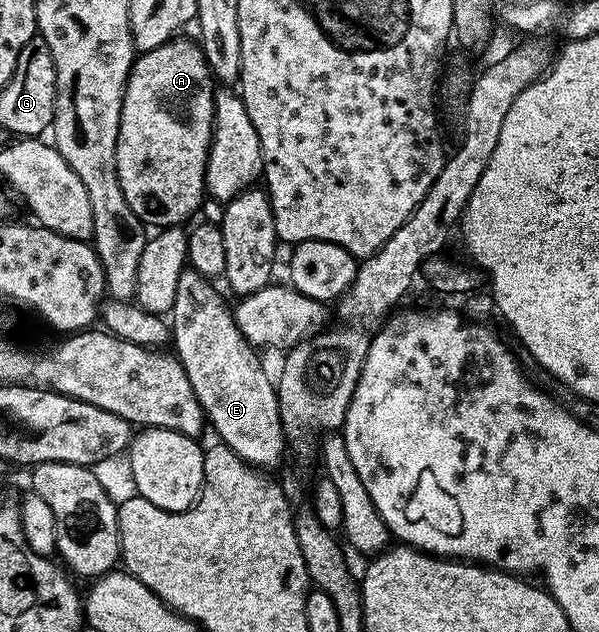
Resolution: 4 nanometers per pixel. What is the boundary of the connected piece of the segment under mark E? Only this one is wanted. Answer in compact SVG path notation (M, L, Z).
M186 267L179 275L179 287L175 287L175 303L171 310L171 346L177 362L183 367L187 379L191 383L191 391L195 391L195 399L205 412L205 420L218 433L220 444L225 445L239 459L248 465L260 467L262 470L272 470L282 464L281 456L285 453L287 438L285 428L281 426L279 403L274 382L269 381L269 373L261 366L257 358L258 350L250 346L248 339L236 325L234 310L221 298L210 278L196 273L191 267Z

